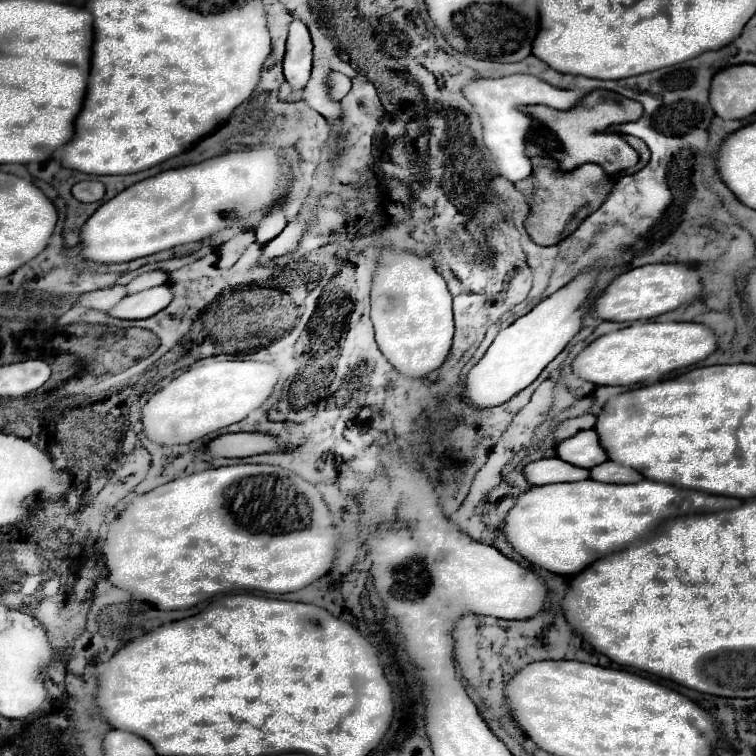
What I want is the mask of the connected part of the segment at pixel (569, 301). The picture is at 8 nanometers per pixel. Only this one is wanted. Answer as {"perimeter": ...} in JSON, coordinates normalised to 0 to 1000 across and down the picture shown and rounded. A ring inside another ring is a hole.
{"perimeter":[[[790,353],[776,356],[763,364],[753,377],[718,396],[697,417],[687,419],[681,427],[657,440],[655,451],[647,456],[642,470],[618,493],[618,507],[612,525],[626,541],[647,541],[671,533],[689,515],[702,509],[726,478],[731,478],[755,446],[769,435],[769,419],[776,411],[776,393],[787,374]]]}

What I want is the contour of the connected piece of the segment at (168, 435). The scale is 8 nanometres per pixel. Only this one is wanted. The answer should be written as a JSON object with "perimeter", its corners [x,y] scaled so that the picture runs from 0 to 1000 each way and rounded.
{"perimeter":[[[266,475],[205,520],[197,520],[187,538],[189,575],[208,589],[245,589],[269,581],[324,554],[324,549],[351,533],[366,507],[369,491],[356,480]]]}

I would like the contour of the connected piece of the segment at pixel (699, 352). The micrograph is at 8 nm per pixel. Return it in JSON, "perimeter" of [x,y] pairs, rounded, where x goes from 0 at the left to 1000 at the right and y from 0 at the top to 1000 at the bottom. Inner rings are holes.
{"perimeter":[[[843,425],[827,435],[795,443],[782,451],[755,480],[758,496],[784,509],[824,509],[872,504],[888,491],[898,491],[938,472],[948,462],[940,435],[925,427],[864,427]]]}

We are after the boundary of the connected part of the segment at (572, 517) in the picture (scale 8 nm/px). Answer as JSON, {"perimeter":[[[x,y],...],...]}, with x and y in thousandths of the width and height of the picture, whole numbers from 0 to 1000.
{"perimeter":[[[784,634],[763,639],[731,639],[700,644],[681,660],[665,694],[671,718],[702,747],[755,763],[803,731],[827,726],[858,708],[872,692],[914,681],[972,673],[983,663],[972,657],[938,655],[930,649],[898,647],[890,642],[851,634],[840,642],[803,642]]]}

